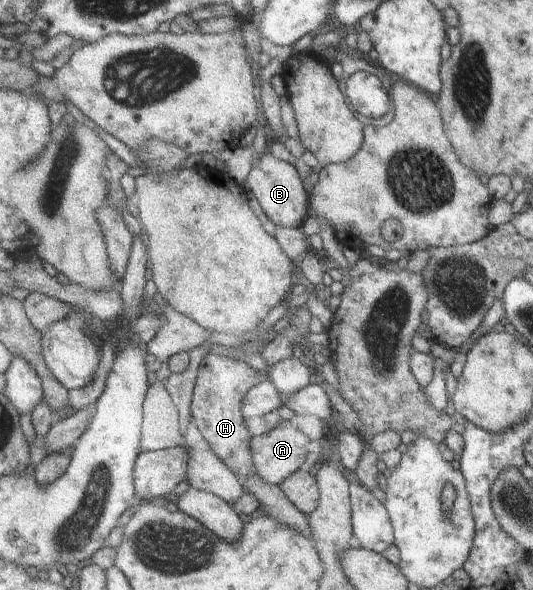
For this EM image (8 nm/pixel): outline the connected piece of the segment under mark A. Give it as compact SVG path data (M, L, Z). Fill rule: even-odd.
M289 420L282 421L267 435L253 436L252 452L258 474L267 483L280 486L290 475L301 470L311 441Z

